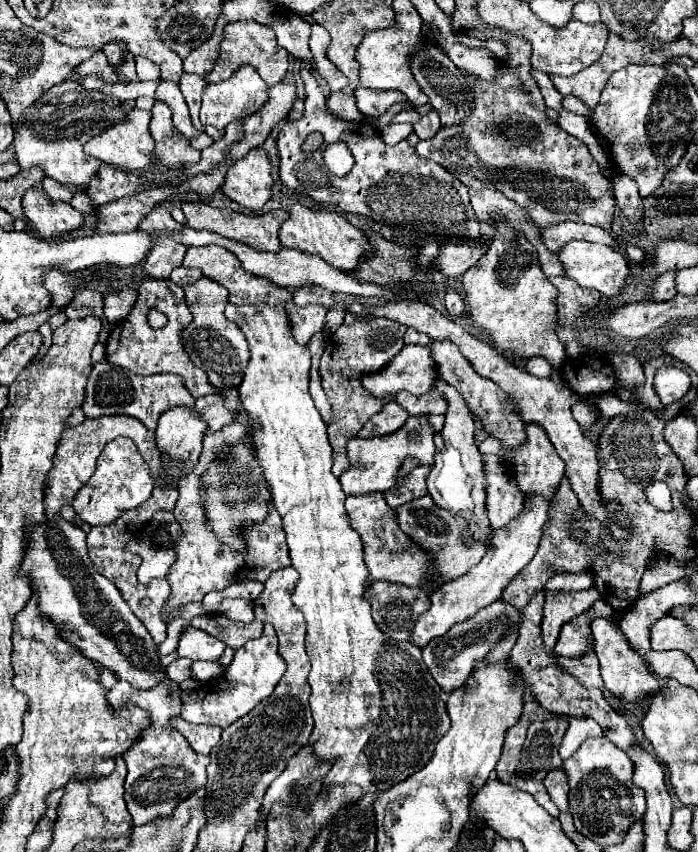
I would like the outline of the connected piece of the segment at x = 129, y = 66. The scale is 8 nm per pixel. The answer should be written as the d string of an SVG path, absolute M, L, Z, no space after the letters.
M117 43L123 51L125 51L125 63L119 67L119 81L127 82L131 79L137 79L137 73L135 73L135 61L133 61L133 55L127 51L127 47L123 43Z

